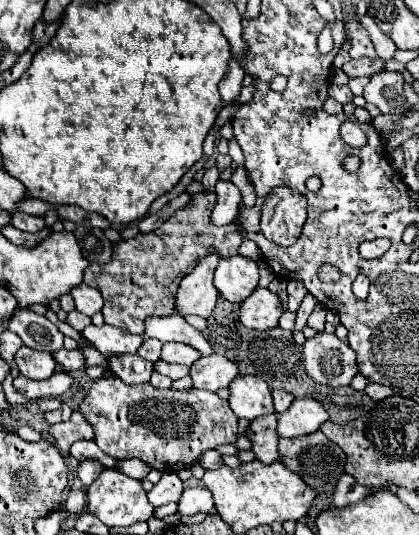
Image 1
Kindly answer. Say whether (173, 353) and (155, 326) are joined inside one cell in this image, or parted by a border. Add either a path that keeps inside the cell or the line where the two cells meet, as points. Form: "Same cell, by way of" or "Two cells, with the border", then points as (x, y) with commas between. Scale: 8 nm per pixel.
Two cells, with the border (163, 343), (178, 342), (181, 344), (188, 344), (190, 347), (193, 347), (195, 348), (195, 350), (198, 350), (201, 353), (201, 356)

